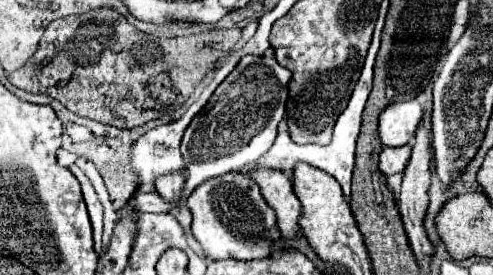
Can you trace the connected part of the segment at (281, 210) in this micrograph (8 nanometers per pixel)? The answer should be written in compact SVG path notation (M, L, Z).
M250 169L248 175L258 183L262 197L276 211L278 227L284 239L292 239L298 235L298 217L300 217L300 201L292 191L290 179L282 171L274 169Z

